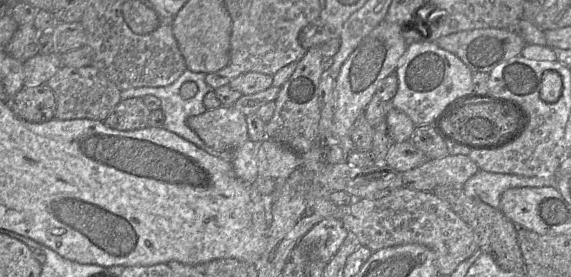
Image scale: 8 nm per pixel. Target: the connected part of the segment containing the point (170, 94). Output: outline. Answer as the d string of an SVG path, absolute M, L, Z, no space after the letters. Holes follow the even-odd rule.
M186 69L172 84L163 87L138 87L121 92L121 100L153 95L160 99L161 110L164 113L163 128L179 135L193 143L200 149L212 152L204 141L188 126L187 120L191 116L204 113L207 108L203 103L204 96L212 88L206 83L206 74ZM186 82L195 82L197 92L189 99L180 96L180 88Z

